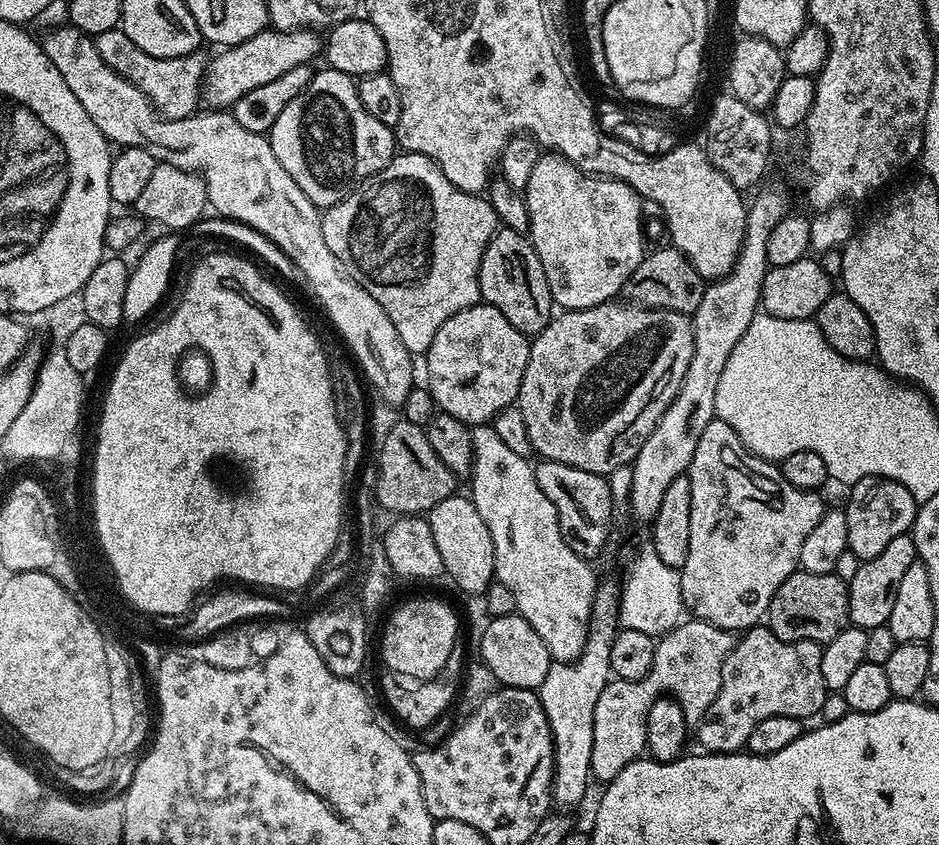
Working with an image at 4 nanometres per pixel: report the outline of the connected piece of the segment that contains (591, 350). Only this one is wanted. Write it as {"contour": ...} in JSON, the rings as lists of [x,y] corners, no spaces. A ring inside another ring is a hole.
{"contour":[[[609,302],[589,308],[574,308],[553,315],[552,321],[542,331],[536,333],[531,341],[526,362],[526,374],[522,378],[518,397],[522,418],[526,418],[526,432],[530,434],[532,450],[537,457],[553,460],[566,466],[574,466],[578,470],[586,470],[590,474],[598,474],[605,478],[614,470],[627,468],[635,461],[638,450],[642,450],[646,438],[650,438],[654,426],[658,426],[658,418],[662,418],[662,414],[666,414],[668,404],[674,402],[682,386],[682,378],[686,378],[690,358],[694,354],[694,330],[691,319],[685,313],[661,308],[643,308],[641,304],[631,302],[616,303],[620,302]]]}

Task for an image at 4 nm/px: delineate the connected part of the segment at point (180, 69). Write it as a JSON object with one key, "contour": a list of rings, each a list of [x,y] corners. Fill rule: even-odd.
{"contour":[[[121,27],[106,30],[106,34],[98,34],[95,38],[98,54],[118,74],[131,80],[152,99],[152,106],[165,120],[177,120],[193,115],[202,100],[204,74],[206,71],[206,56],[203,51],[191,52],[188,56],[178,58],[154,58],[146,54],[146,50],[138,50],[130,38],[126,38]]]}

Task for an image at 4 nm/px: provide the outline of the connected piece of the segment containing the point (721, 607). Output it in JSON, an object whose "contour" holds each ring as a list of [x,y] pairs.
{"contour":[[[714,419],[710,426],[706,426],[706,431],[702,433],[702,438],[698,438],[698,446],[694,450],[694,458],[690,462],[687,470],[687,476],[690,478],[690,554],[686,554],[684,567],[679,569],[680,581],[682,582],[682,602],[685,609],[695,619],[705,620],[706,623],[712,623],[714,627],[726,629],[733,634],[743,633],[749,628],[755,628],[767,617],[768,607],[778,594],[778,586],[790,578],[800,568],[800,555],[802,554],[802,545],[810,535],[810,530],[822,522],[826,511],[826,503],[820,497],[819,491],[811,492],[802,490],[798,486],[790,486],[786,478],[780,473],[779,467],[771,460],[765,460],[763,455],[751,452],[747,444],[743,444],[740,436],[730,426],[726,426],[724,420]]]}

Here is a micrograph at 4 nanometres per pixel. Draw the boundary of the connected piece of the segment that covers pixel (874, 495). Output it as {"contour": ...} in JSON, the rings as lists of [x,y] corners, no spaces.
{"contour":[[[862,476],[855,481],[848,505],[843,509],[848,527],[848,551],[859,560],[869,560],[881,552],[893,538],[905,535],[911,529],[918,501],[906,486],[881,476]]]}

